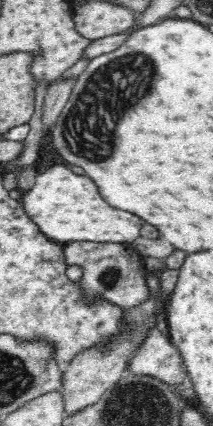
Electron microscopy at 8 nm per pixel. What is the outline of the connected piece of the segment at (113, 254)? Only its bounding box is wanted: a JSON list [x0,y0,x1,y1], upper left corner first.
[64,242,151,310]

